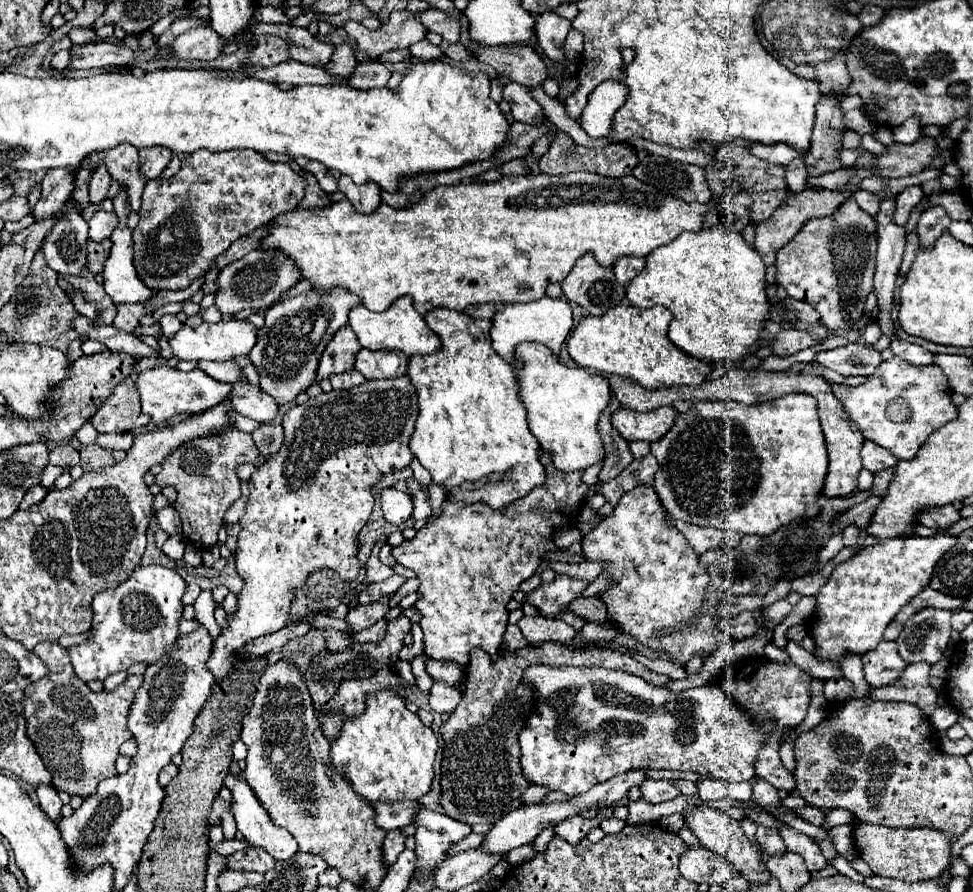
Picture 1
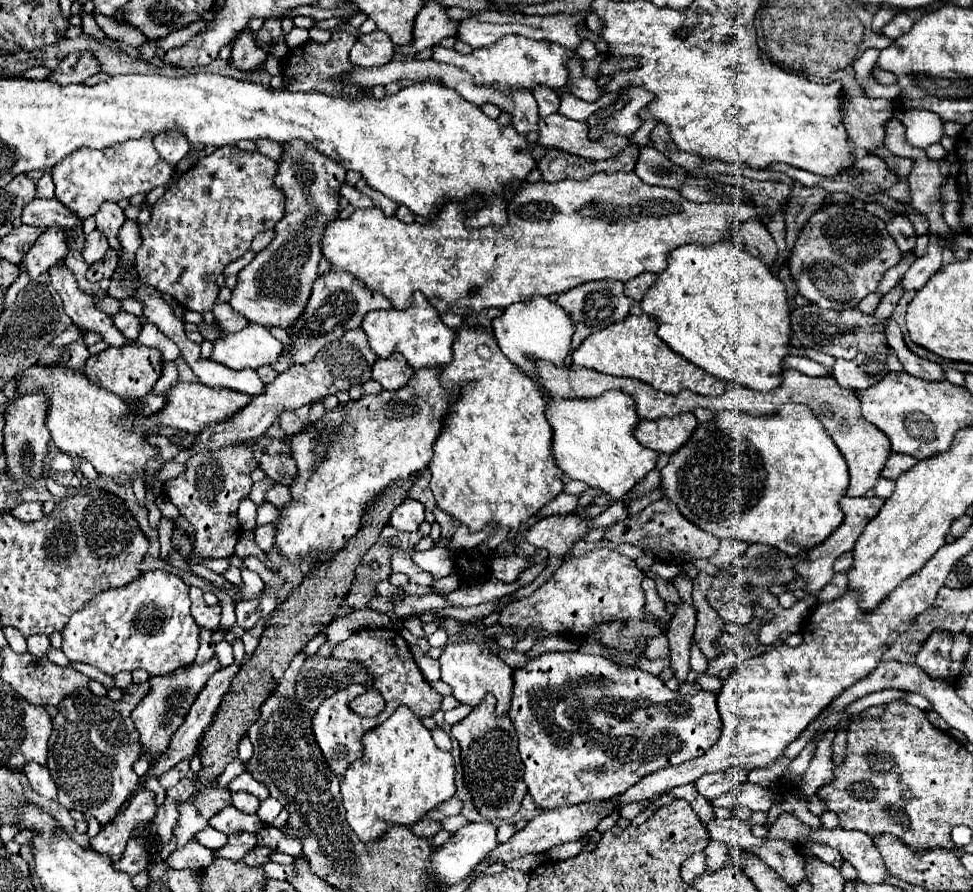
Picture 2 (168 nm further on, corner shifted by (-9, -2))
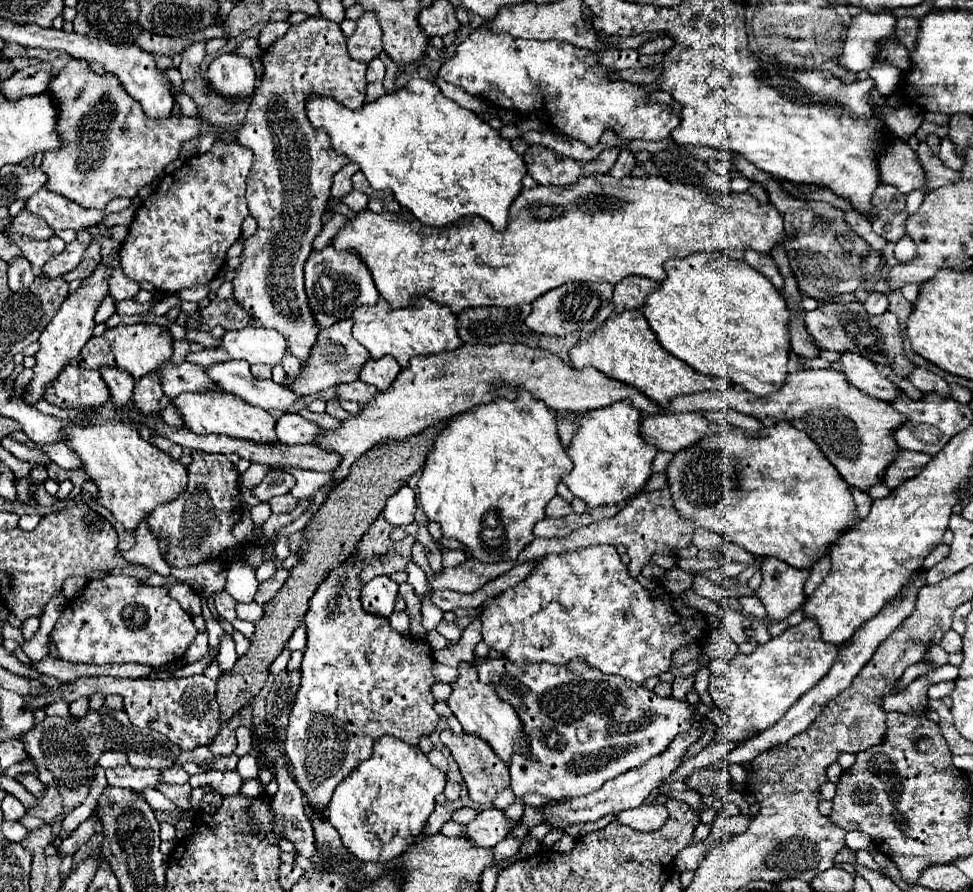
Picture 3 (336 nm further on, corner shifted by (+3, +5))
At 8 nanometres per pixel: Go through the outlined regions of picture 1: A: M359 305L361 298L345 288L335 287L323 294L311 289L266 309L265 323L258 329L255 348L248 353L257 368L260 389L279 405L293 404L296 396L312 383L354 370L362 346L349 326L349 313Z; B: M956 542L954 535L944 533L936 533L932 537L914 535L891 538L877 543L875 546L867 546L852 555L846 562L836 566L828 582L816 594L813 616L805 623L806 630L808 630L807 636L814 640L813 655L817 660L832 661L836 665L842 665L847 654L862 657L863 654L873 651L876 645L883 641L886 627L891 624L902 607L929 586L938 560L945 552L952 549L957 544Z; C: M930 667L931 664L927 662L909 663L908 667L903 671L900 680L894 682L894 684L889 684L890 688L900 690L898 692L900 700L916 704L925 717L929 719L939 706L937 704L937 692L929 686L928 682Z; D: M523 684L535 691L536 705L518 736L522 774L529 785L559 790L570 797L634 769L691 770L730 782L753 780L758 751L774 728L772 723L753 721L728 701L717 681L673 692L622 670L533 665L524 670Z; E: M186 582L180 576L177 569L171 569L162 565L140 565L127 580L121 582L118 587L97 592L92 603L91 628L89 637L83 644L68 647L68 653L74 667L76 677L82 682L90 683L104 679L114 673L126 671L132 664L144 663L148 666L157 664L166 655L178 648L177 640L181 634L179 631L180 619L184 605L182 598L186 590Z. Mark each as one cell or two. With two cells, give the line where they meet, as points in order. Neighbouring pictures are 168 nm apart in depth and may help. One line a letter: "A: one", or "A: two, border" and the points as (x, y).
A: two, border (348, 325), (344, 325), (327, 342), (319, 355), (315, 369), (315, 381)
B: one
C: one
D: one
E: one

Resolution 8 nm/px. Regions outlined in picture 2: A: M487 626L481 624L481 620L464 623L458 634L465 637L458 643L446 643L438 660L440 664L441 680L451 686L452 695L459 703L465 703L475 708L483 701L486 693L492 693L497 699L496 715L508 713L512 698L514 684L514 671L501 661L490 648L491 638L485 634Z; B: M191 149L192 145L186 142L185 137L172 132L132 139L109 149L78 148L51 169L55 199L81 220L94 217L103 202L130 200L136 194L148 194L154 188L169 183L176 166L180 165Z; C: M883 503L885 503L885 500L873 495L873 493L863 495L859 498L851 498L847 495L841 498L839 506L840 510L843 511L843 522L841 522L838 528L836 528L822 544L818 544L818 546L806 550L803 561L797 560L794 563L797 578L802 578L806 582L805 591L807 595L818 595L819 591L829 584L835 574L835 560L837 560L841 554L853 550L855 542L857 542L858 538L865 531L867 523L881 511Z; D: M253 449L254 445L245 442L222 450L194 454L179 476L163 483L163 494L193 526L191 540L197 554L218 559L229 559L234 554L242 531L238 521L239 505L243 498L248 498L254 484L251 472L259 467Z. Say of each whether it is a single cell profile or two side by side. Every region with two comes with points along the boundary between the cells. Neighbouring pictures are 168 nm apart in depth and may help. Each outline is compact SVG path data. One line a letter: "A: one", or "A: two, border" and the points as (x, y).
A: one
B: two, border (152, 137), (152, 144), (157, 155), (169, 166), (175, 167)
C: one
D: one

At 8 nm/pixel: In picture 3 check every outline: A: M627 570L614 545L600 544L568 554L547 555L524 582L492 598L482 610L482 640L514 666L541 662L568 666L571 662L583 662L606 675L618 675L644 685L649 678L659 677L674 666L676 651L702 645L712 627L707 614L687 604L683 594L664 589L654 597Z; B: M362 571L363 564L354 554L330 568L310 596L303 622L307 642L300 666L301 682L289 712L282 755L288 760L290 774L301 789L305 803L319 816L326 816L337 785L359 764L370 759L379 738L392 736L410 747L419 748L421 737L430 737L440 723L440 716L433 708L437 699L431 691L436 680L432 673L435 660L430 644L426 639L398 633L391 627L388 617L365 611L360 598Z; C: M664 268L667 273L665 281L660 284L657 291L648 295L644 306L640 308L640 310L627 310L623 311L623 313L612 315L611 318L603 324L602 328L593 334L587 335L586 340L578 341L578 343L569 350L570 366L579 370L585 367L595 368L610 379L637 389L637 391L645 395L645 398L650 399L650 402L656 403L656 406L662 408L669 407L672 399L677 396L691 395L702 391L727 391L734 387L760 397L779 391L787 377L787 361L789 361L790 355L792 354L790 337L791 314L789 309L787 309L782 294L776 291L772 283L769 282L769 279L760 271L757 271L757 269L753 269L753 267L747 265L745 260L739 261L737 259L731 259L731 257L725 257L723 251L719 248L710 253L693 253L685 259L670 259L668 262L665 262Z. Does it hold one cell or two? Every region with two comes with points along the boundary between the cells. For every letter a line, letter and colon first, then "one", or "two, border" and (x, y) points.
A: one
B: one
C: two, border (640, 310), (658, 342), (674, 356), (703, 374), (712, 374), (726, 378), (733, 386)

